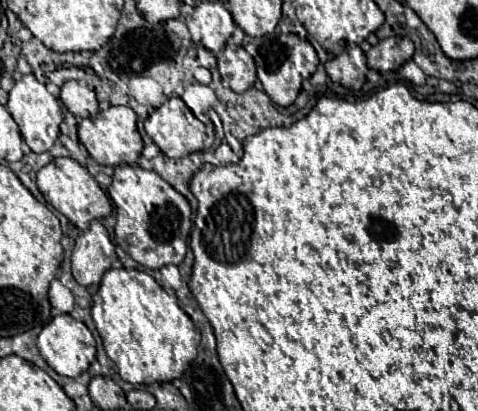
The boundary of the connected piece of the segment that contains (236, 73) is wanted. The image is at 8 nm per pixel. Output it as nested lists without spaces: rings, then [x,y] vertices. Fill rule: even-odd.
[[[228,43],[226,48],[216,54],[217,67],[221,77],[229,77],[229,87],[236,93],[246,91],[248,87],[254,85],[257,80],[256,65],[254,59],[246,53],[246,49],[242,45],[232,45]]]

